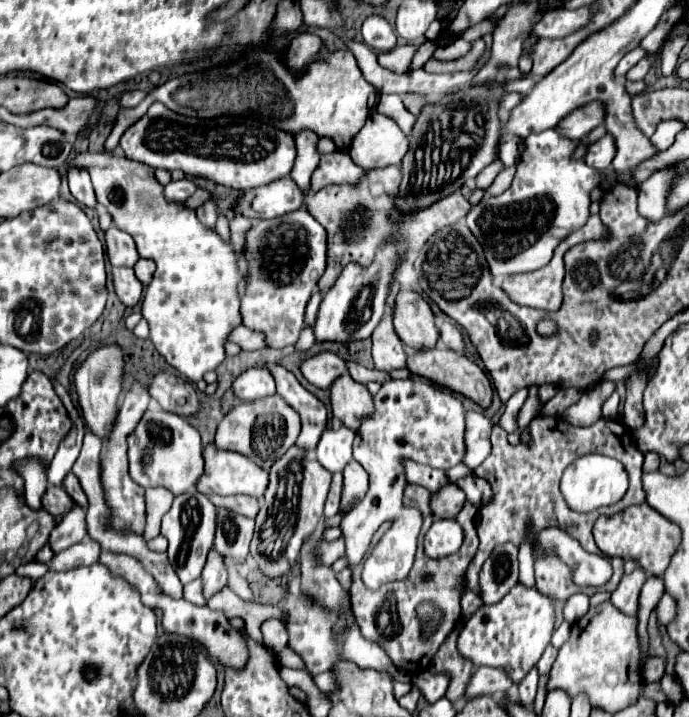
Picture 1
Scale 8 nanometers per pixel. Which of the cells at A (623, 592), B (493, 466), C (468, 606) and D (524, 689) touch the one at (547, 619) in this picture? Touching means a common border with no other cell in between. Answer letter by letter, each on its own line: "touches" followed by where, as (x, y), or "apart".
A: apart
B: touches (544, 594)
C: touches (474, 613)
D: touches (525, 675)

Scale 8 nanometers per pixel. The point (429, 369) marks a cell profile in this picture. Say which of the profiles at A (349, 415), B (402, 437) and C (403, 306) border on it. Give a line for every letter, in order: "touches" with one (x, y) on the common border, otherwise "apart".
A: apart
B: touches (439, 384)
C: touches (426, 348)

